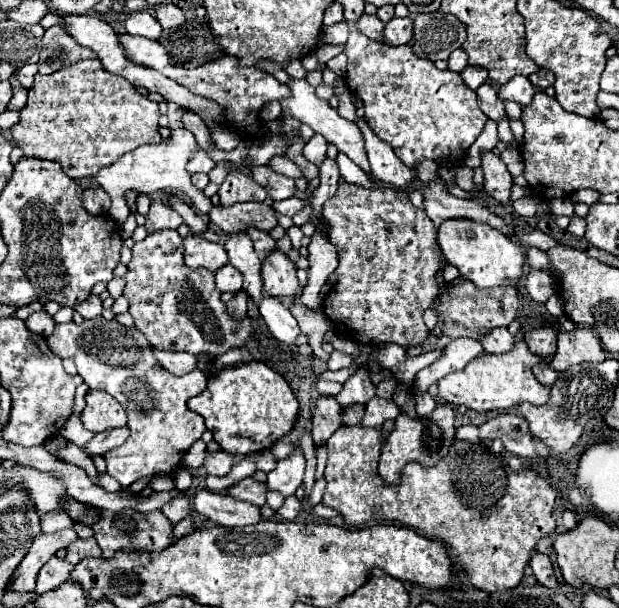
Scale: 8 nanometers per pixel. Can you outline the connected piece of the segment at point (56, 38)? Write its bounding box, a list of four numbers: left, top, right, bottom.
[39,25,95,75]

